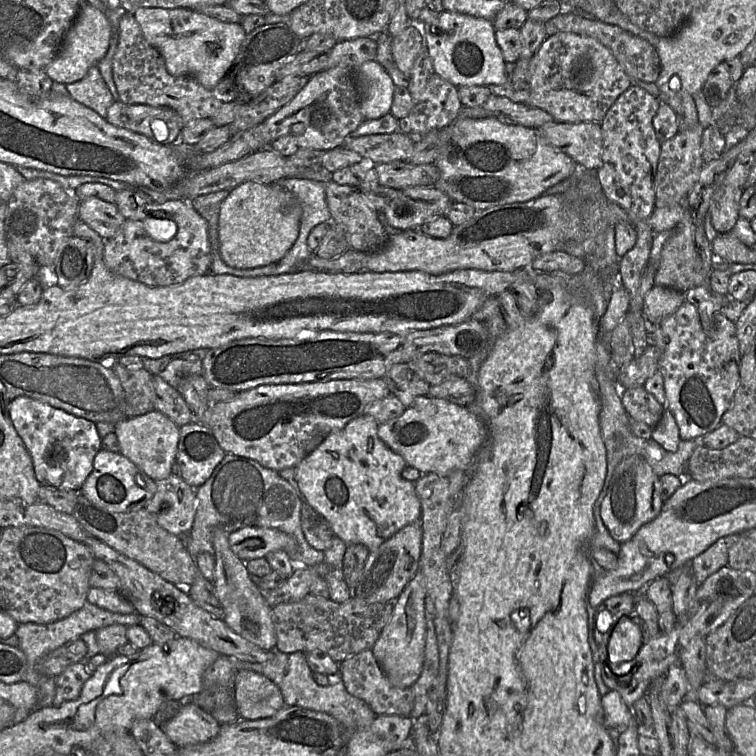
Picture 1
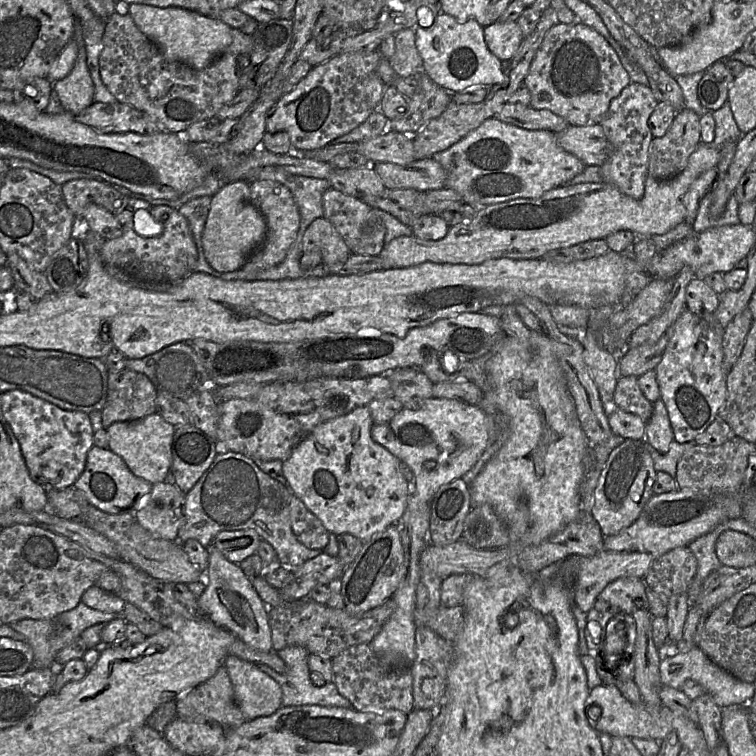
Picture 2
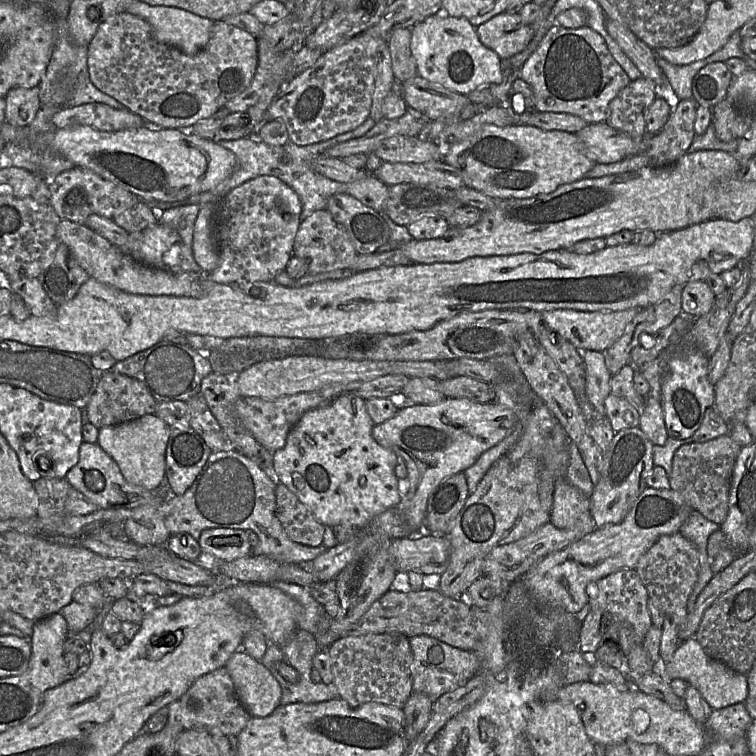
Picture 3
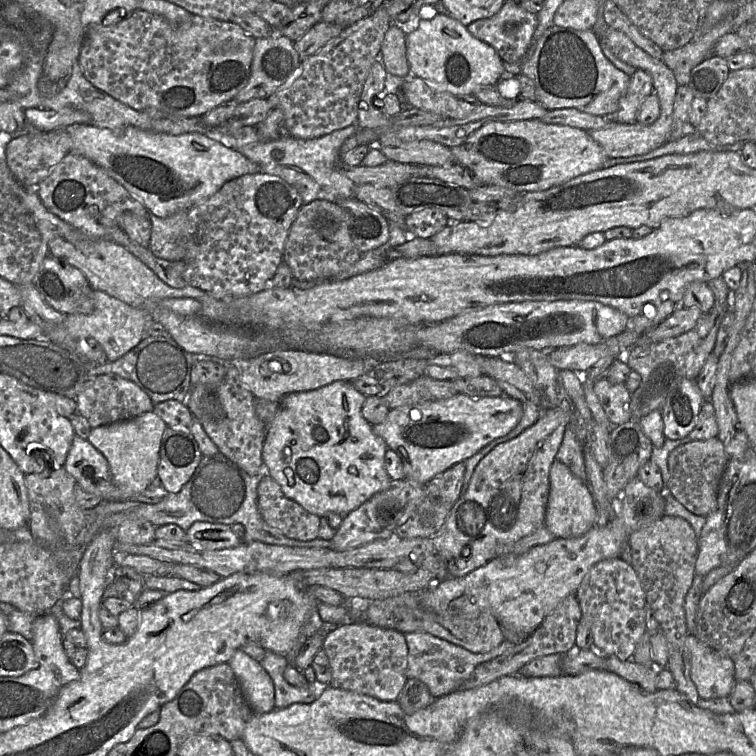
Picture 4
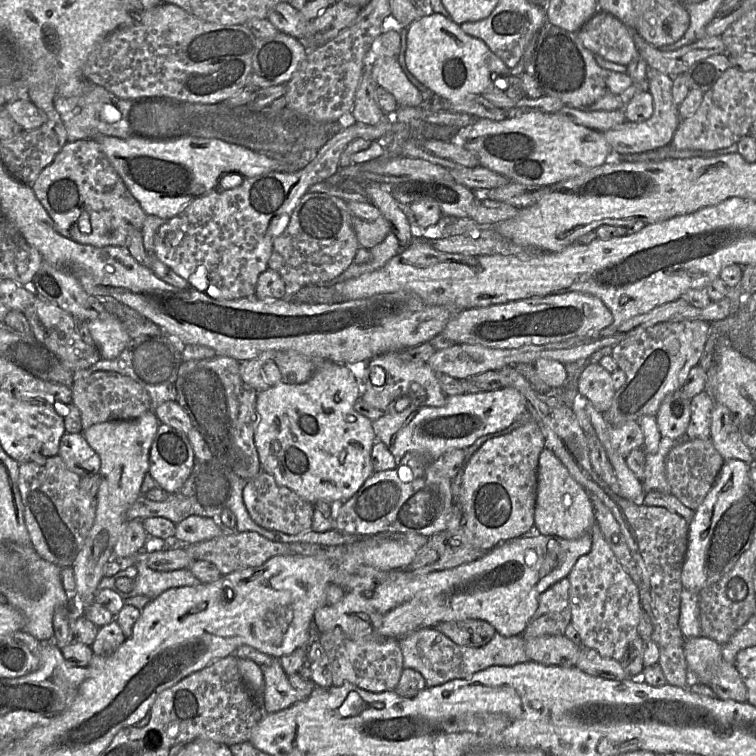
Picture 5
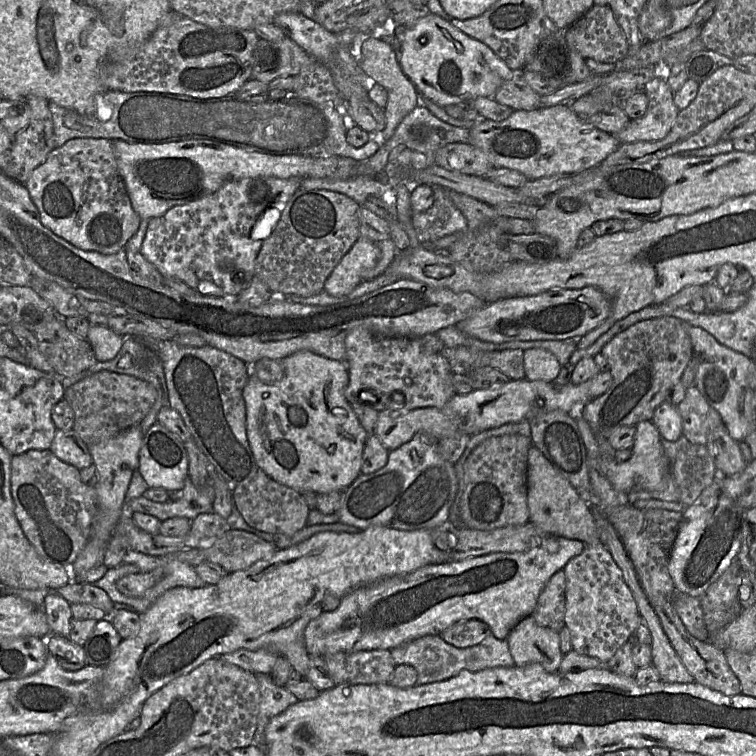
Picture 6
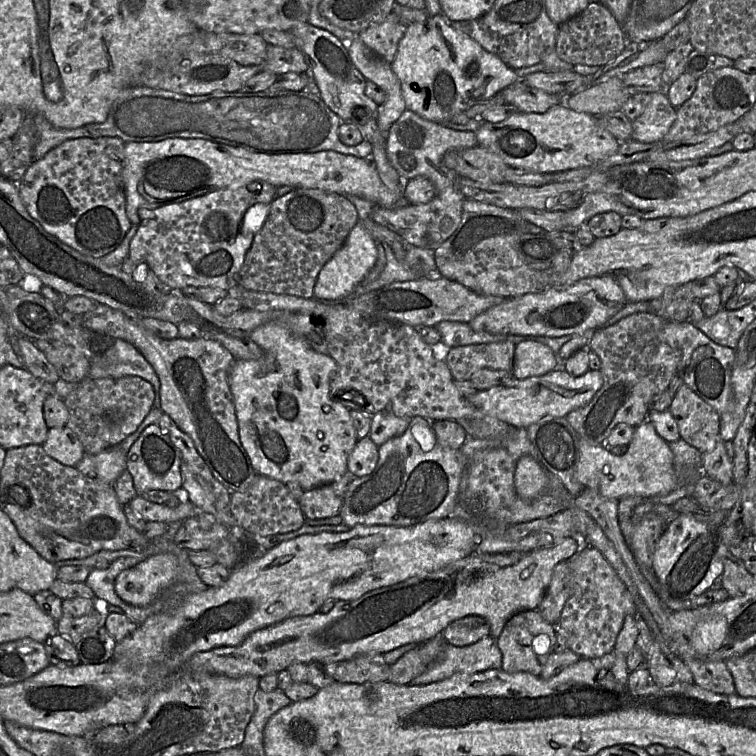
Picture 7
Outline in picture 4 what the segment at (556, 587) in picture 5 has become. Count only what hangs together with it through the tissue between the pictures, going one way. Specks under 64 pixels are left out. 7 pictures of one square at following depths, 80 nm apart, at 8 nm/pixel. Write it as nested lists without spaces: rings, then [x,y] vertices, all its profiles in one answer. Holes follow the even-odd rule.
[[[575,595],[566,597],[522,642],[515,644],[502,655],[478,665],[470,678],[458,690],[474,689],[503,676],[521,674],[521,669],[535,659],[551,654],[566,654],[569,651],[575,650],[577,628],[581,619],[582,611]]]

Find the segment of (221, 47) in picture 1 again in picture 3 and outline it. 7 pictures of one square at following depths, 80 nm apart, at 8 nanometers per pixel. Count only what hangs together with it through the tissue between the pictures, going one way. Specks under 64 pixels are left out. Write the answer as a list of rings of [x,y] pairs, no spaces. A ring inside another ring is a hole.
[[[134,1],[126,11],[148,22],[160,42],[189,56],[198,54],[207,46],[215,22],[184,9],[170,6],[152,6],[142,1]]]

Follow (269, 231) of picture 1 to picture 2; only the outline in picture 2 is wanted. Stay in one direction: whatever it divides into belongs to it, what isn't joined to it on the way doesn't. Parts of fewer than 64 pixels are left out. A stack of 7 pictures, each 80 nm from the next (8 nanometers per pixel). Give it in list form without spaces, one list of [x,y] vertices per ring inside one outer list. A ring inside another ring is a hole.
[[[239,180],[226,183],[212,196],[202,232],[202,245],[206,260],[218,272],[232,272],[241,268],[266,237],[265,217],[250,201],[249,194],[249,181]]]

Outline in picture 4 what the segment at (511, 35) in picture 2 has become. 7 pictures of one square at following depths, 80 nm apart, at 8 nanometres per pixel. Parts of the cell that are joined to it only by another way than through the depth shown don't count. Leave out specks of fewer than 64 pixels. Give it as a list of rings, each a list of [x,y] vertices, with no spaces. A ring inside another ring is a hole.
[[[505,1],[496,14],[466,27],[474,37],[492,46],[504,62],[513,63],[525,55],[537,22],[536,14]]]

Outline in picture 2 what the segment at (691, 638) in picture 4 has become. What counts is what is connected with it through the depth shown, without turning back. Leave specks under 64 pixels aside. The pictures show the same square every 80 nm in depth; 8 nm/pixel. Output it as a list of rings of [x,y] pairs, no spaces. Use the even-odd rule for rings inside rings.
[[[694,646],[685,653],[678,652],[672,656],[661,657],[660,674],[662,685],[674,689],[680,690],[683,683],[687,680],[699,683],[721,708],[732,704],[747,704],[754,694],[754,685],[752,683],[741,681],[716,665],[699,646]]]

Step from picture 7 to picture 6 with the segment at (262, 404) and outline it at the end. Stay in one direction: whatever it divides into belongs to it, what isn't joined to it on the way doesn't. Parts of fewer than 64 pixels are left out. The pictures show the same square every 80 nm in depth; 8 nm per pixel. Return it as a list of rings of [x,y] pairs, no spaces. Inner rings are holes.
[[[309,351],[296,352],[280,361],[284,375],[279,382],[268,385],[250,373],[243,389],[247,437],[257,466],[273,480],[299,493],[346,490],[362,474],[362,456],[369,436],[345,397],[347,366]]]

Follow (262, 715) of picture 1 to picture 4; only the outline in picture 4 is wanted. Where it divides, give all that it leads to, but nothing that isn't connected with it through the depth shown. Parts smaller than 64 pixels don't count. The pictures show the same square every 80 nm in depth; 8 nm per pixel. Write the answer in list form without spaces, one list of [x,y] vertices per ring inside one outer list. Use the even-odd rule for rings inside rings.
[[[238,649],[229,665],[245,700],[255,714],[264,714],[275,709],[274,683],[260,662]]]

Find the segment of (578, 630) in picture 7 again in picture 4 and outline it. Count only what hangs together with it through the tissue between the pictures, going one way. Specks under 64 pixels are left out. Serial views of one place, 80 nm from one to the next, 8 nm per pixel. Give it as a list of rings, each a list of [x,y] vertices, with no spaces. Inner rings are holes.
[[[617,557],[596,563],[583,578],[575,597],[581,607],[582,618],[590,627],[593,649],[606,657],[616,657],[623,661],[632,659],[639,639],[646,632],[645,594],[632,565]]]

